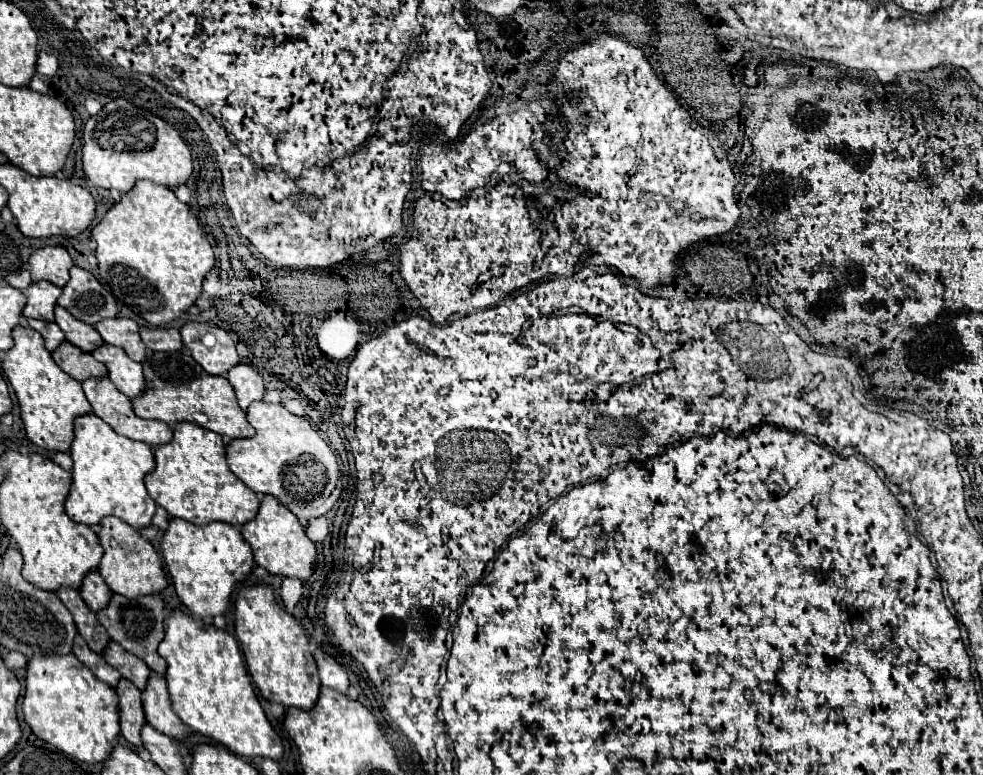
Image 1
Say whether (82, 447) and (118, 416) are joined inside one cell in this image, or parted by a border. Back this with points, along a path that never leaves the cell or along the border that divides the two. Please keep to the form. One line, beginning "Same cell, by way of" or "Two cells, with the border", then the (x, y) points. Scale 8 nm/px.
Two cells, with the border (92, 412), (105, 421), (111, 429), (114, 429), (115, 433), (130, 440), (149, 444), (153, 449)

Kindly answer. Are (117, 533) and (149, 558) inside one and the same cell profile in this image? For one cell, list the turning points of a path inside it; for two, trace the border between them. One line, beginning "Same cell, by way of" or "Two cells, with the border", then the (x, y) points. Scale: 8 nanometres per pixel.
Same cell, by way of (132, 548)

